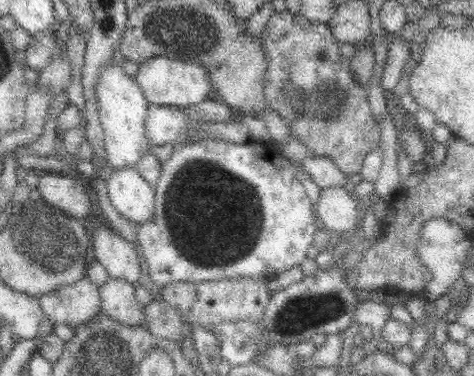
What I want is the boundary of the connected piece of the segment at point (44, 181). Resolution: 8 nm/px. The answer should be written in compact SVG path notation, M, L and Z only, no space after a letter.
M46 173L39 177L37 186L40 197L70 217L83 217L89 213L89 198L85 181L79 177Z

